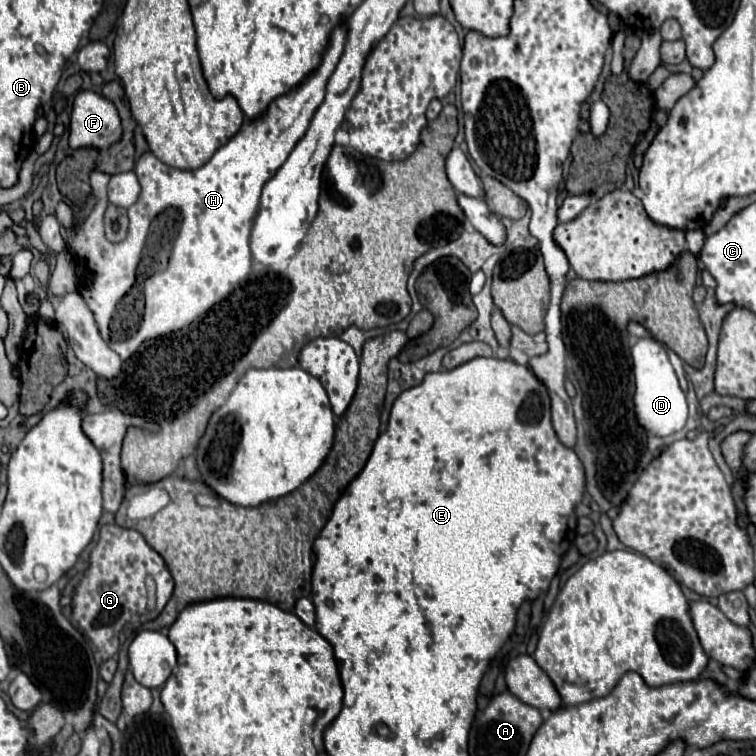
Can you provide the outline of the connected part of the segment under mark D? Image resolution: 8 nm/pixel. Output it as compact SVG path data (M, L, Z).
M639 338L633 348L633 370L635 370L635 410L641 426L657 436L669 436L681 430L687 422L687 402L679 388L675 370L669 362L667 350L653 338Z

